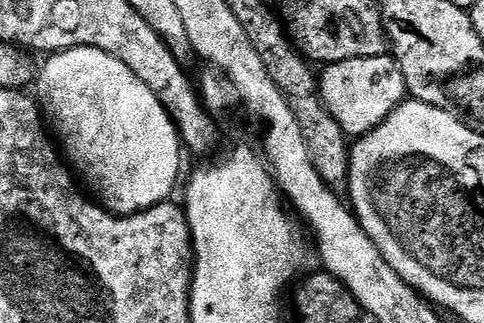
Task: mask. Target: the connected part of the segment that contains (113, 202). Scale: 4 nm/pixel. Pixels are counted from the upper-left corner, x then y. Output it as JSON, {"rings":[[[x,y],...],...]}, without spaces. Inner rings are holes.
{"rings":[[[94,46],[58,50],[46,58],[49,59],[45,67],[42,70],[40,67],[35,78],[36,101],[44,117],[53,118],[53,126],[61,137],[60,149],[68,165],[76,171],[86,187],[89,185],[97,193],[96,201],[112,214],[120,215],[138,214],[166,201],[172,195],[169,193],[176,188],[177,177],[181,174],[183,147],[177,127],[151,88],[147,88],[147,84],[143,84],[143,80],[139,80],[139,76],[135,76],[135,72],[131,72],[123,60]]]}

